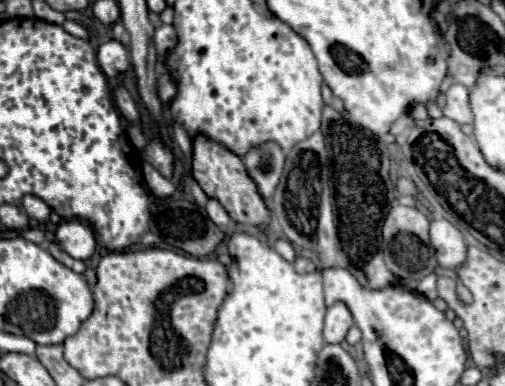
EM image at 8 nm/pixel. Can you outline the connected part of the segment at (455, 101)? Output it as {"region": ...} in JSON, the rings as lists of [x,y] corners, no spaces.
{"region":[[[452,84],[446,92],[444,116],[456,120],[458,124],[472,124],[472,112],[468,102],[468,88],[462,84]]]}

